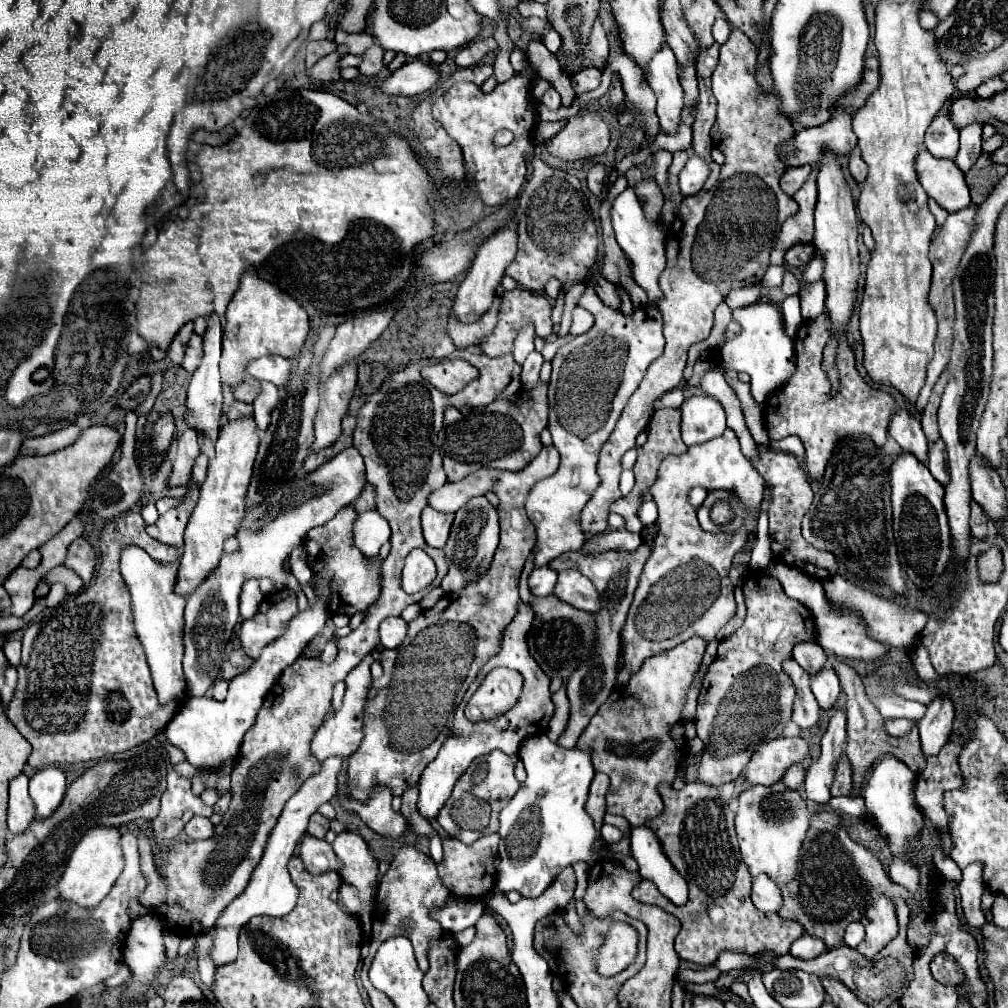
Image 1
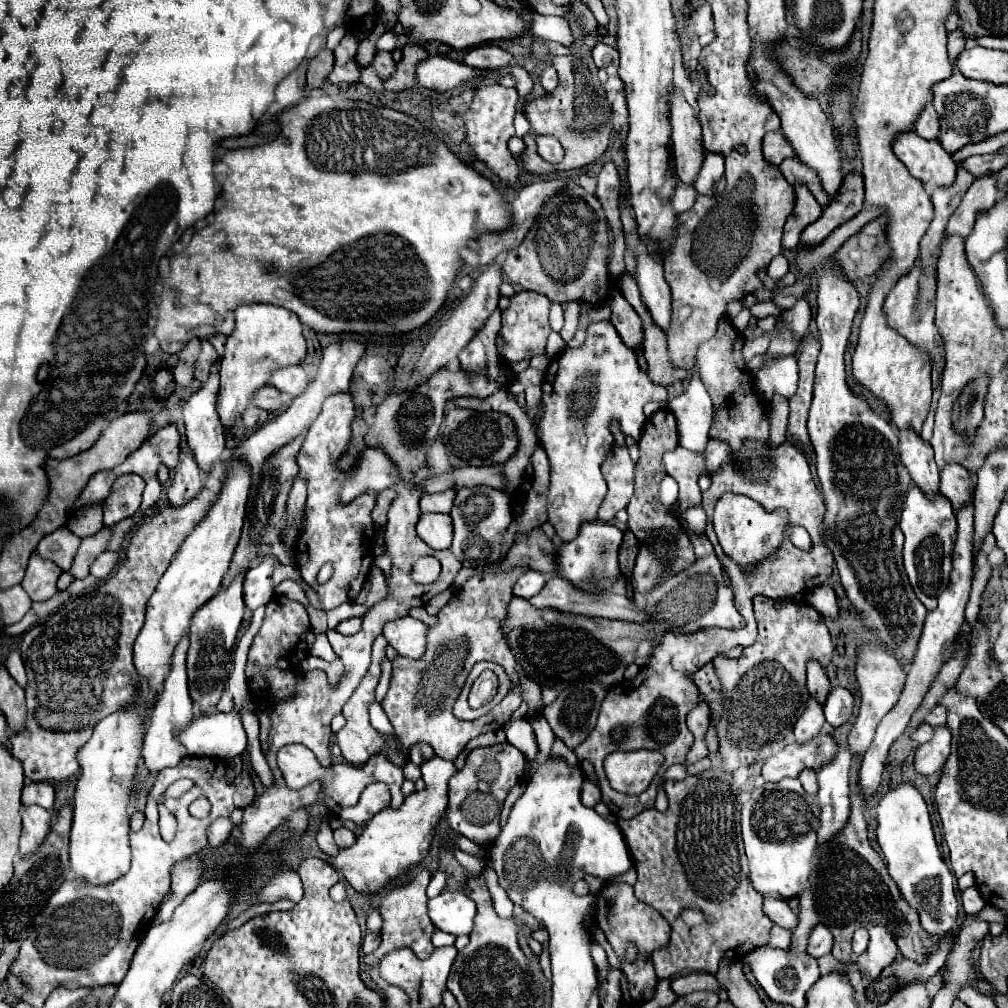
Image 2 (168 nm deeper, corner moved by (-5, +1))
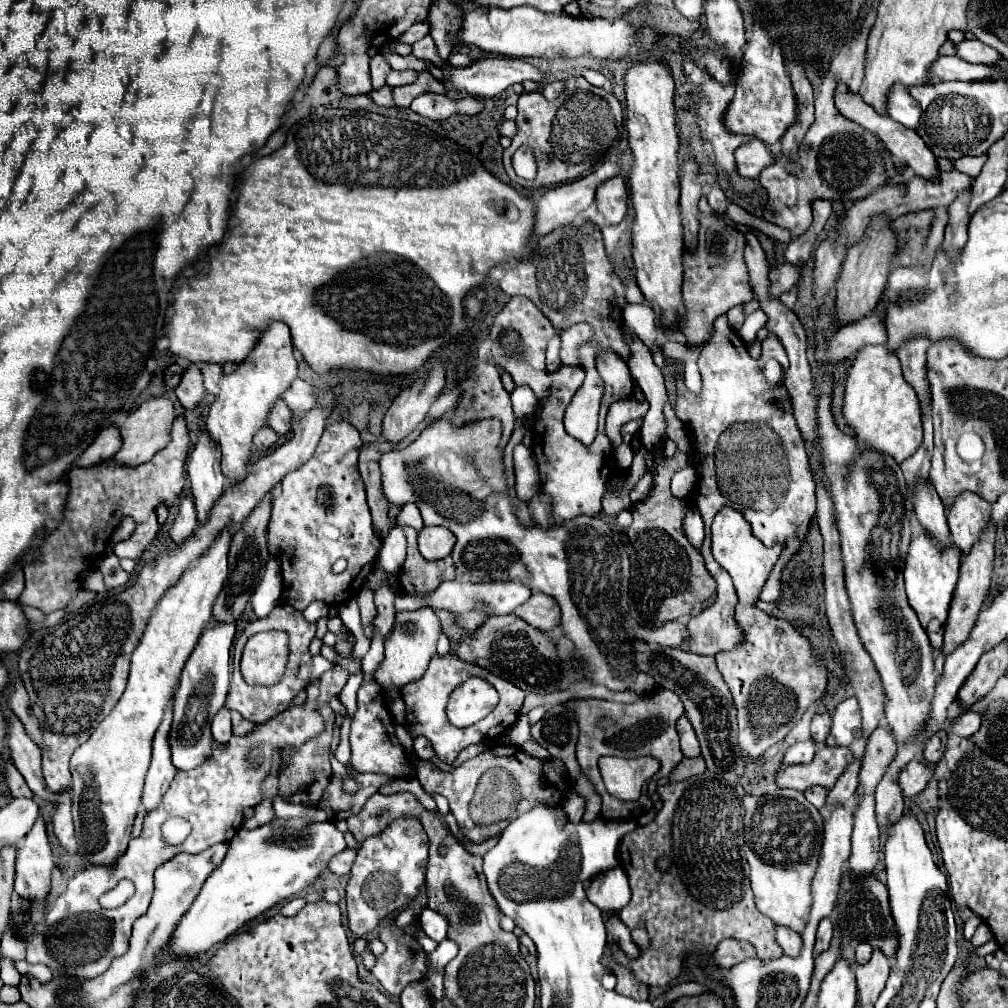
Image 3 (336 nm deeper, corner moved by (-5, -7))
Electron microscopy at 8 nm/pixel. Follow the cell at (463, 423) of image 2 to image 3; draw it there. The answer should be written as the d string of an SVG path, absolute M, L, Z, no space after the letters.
M490 362L476 364L476 374L464 382L464 396L454 414L454 424L464 424L482 418L500 418L502 422L502 448L506 446L514 430L514 414L510 406L510 394L500 382L496 366Z

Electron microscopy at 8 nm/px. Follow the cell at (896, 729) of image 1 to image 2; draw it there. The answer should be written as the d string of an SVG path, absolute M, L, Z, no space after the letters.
M920 724L916 730L912 730L910 738L912 738L914 742L918 742L918 744L924 744L924 742L928 742L928 740L932 738L932 732L934 732L932 726L928 726L928 724Z

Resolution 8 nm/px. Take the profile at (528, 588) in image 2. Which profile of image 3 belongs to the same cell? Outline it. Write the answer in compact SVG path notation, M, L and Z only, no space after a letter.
M450 580L450 582L442 582L434 592L426 594L426 596L418 596L418 594L398 594L396 596L396 612L402 610L418 610L424 606L430 606L434 610L450 610L454 614L466 614L470 610L482 610L488 612L492 616L502 616L502 614L512 614L514 608L518 608L520 604L524 604L530 598L530 588L520 584L520 582L458 582L458 580Z

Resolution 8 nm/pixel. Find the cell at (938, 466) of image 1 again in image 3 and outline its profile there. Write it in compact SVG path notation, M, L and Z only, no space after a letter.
M972 492L958 496L952 508L948 508L948 524L952 532L952 544L968 554L980 540L982 532L992 524L992 506Z

